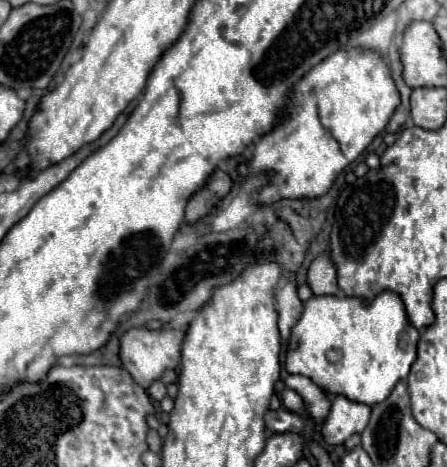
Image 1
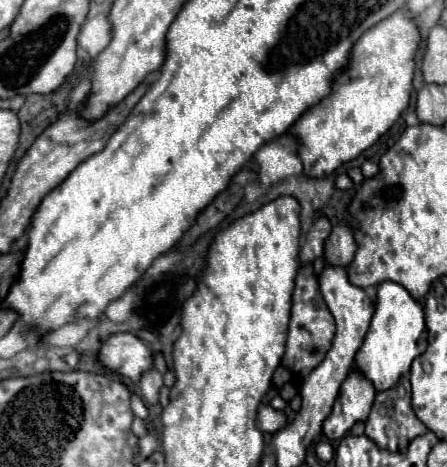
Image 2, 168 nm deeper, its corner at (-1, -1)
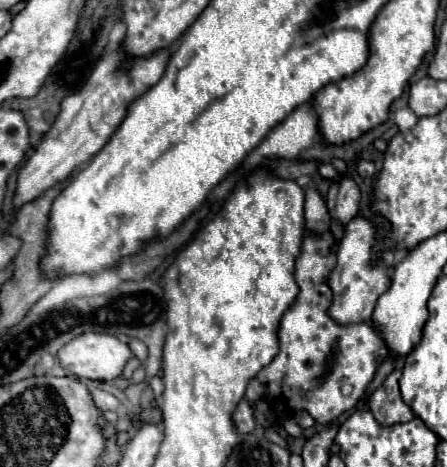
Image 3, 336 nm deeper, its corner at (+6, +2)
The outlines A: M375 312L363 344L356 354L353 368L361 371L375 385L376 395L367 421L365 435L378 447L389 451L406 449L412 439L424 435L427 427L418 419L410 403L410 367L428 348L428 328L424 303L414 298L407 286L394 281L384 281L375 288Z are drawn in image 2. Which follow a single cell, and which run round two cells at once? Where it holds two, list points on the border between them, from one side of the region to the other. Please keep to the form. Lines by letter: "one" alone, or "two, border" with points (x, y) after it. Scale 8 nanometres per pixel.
A: two, border (407, 375), (404, 374), (390, 388), (377, 391)

